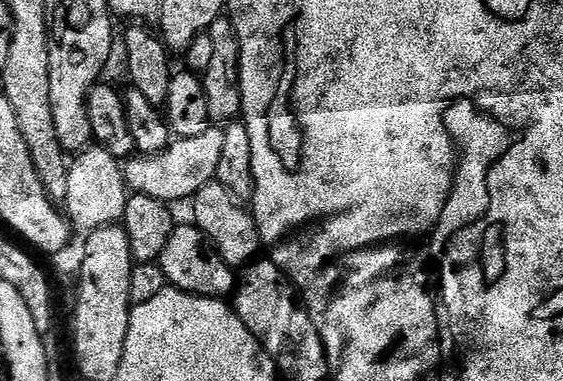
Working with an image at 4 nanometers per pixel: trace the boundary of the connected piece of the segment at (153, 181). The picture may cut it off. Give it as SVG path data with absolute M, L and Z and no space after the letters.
M207 125L194 136L178 138L178 150L165 148L156 154L134 156L125 163L126 185L135 194L152 196L167 204L193 199L204 188L204 184L215 181L220 168L220 152L224 150L223 127Z

